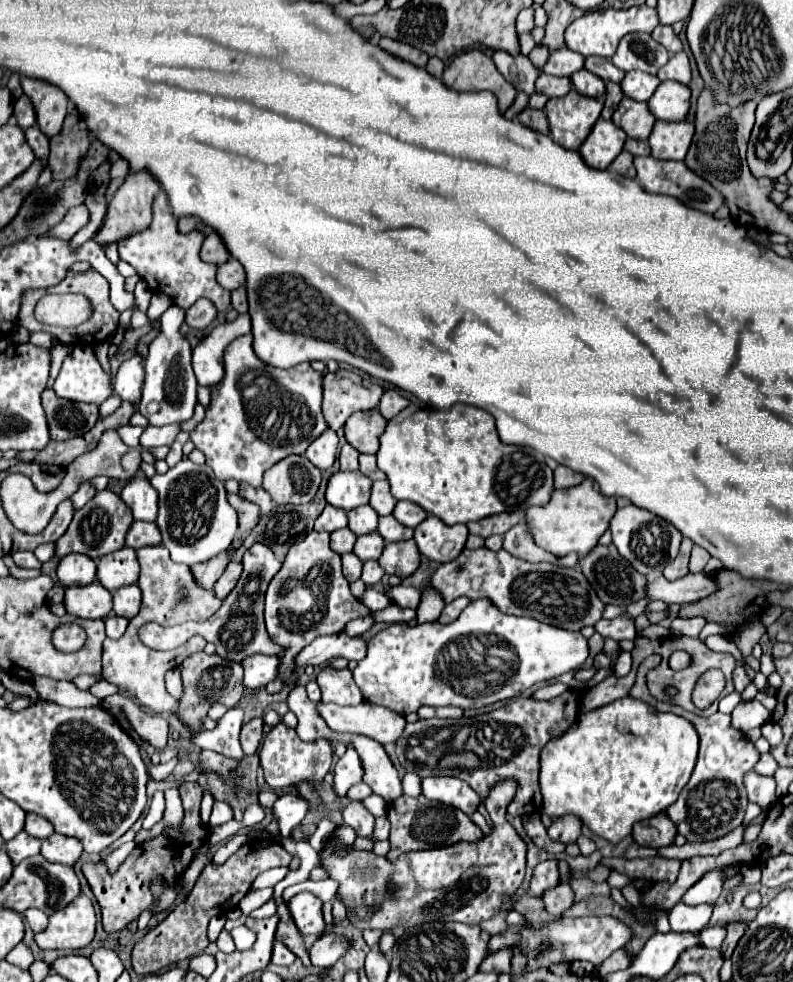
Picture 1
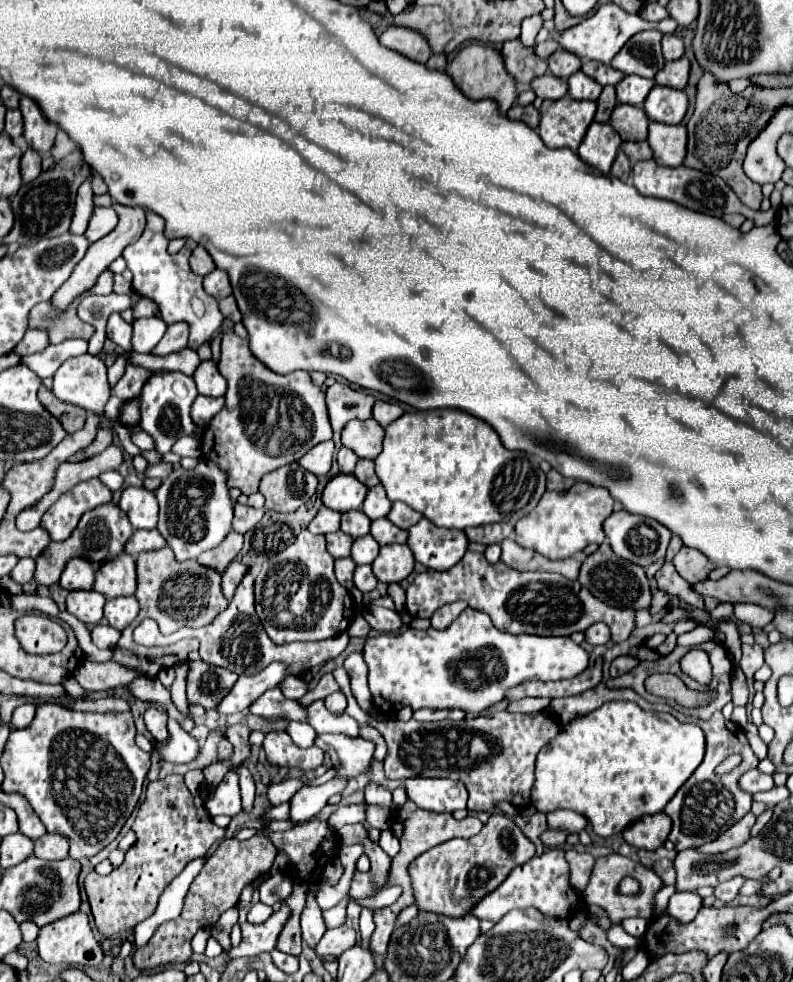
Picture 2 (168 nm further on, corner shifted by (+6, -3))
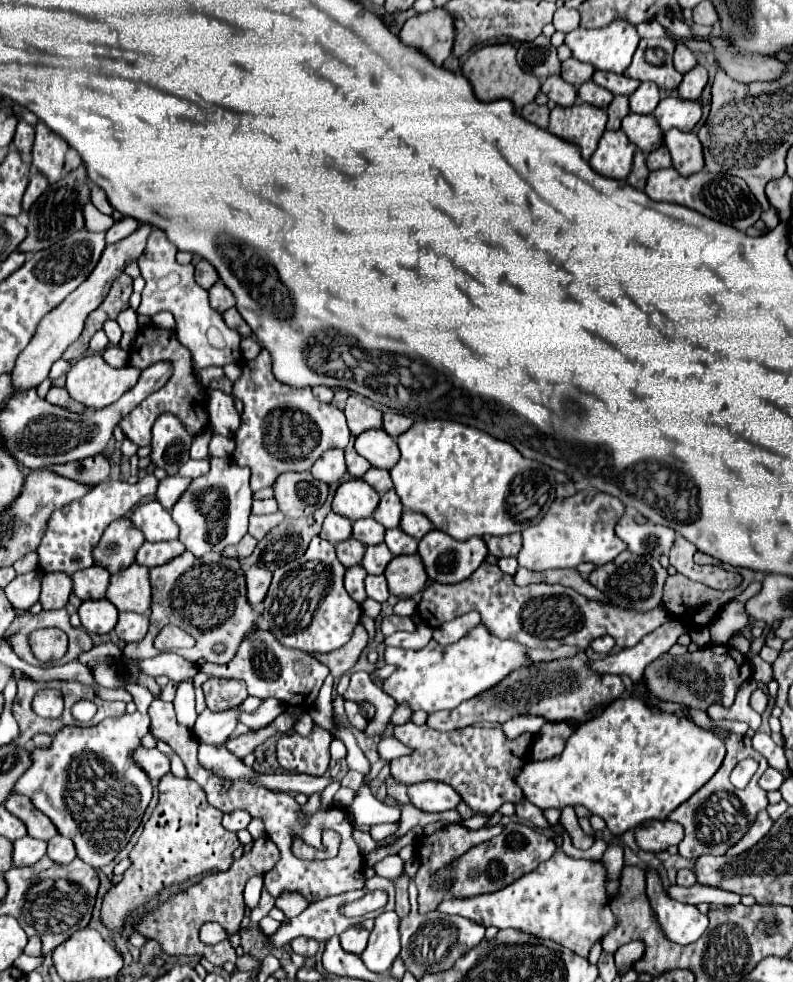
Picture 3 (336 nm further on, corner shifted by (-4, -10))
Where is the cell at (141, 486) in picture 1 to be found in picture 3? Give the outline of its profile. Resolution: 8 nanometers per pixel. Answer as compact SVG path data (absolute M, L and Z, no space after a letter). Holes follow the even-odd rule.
M149 501L139 505L133 511L131 521L135 527L143 531L147 541L171 541L171 539L177 539L177 533L179 533L169 511L163 509L159 501Z

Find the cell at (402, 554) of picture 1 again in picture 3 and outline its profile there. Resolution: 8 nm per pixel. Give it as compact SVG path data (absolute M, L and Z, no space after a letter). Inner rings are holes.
M417 553L393 557L385 569L385 577L389 583L389 591L397 597L417 595L425 587L425 581L427 581L423 561Z

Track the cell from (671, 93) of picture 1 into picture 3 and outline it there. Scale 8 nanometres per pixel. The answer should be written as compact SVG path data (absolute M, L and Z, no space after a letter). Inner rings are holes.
M667 97L659 101L653 115L663 131L669 131L673 127L679 131L693 131L693 127L701 119L701 105L699 101Z

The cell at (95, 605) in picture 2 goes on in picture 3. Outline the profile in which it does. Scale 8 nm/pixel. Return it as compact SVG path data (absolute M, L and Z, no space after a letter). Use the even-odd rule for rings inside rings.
M107 599L83 601L83 605L79 607L81 625L89 633L97 633L97 635L105 635L117 625L117 613L119 613L117 607Z

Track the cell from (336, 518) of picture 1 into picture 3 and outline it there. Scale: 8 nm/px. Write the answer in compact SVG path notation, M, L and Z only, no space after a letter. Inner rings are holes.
M329 513L325 517L325 523L323 523L323 529L321 529L319 537L327 539L331 543L341 543L341 541L351 537L351 521L337 515L337 513Z

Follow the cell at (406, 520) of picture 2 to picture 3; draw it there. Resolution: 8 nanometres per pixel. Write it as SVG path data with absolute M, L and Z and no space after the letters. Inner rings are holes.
M405 511L403 517L401 517L401 525L399 525L407 535L415 537L415 539L421 539L427 531L433 529L431 521L421 515L421 513L415 513L415 511Z

